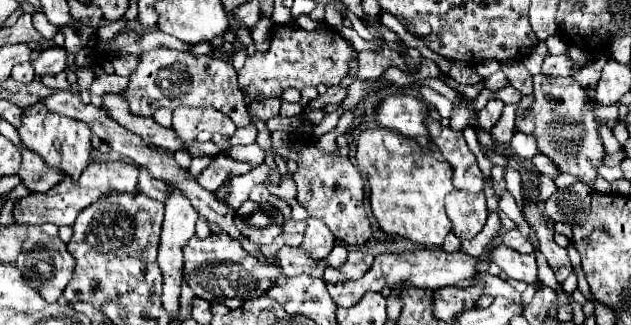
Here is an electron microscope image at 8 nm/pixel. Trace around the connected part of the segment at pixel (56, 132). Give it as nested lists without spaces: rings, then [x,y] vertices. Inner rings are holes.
[[[33,104],[23,112],[23,122],[21,122],[17,132],[19,132],[21,144],[27,150],[39,154],[45,160],[47,166],[61,170],[65,176],[69,176],[73,180],[77,180],[89,164],[91,128],[87,124],[79,122],[79,120],[73,120],[73,118],[67,118],[67,116],[61,116],[61,114],[53,114],[43,104]],[[57,142],[59,142],[59,150],[55,146]]]

